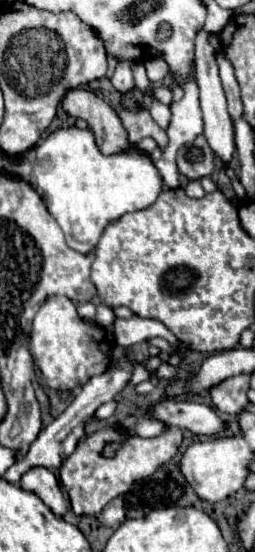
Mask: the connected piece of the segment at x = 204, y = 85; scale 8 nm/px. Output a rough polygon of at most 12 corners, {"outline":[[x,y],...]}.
{"outline":[[209,33],[195,37],[195,79],[205,139],[227,163],[233,119]]}

